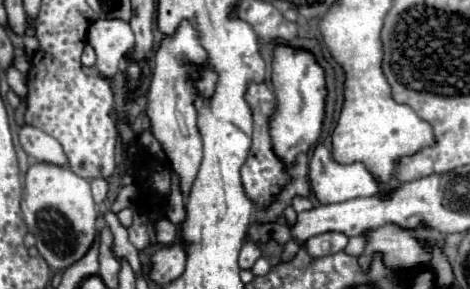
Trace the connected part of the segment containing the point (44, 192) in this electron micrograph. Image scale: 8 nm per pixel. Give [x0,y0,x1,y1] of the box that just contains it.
[21,163,99,271]

